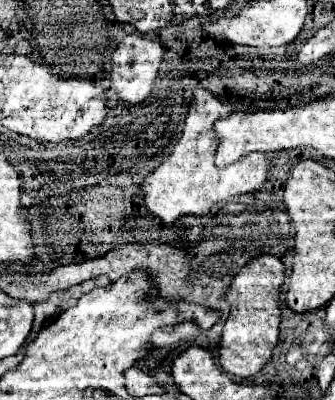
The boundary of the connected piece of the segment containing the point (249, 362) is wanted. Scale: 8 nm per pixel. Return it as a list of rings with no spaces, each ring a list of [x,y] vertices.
[[[263,254],[247,260],[225,294],[231,314],[225,320],[219,344],[219,364],[225,372],[239,378],[249,378],[261,370],[279,340],[279,292],[283,284],[285,266],[275,256]]]

